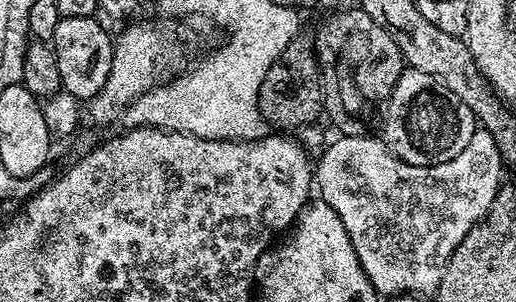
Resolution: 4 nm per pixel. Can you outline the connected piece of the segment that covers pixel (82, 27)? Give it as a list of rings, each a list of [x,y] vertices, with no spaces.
[[[62,16],[59,26],[55,26],[55,34],[51,41],[55,50],[55,62],[59,62],[59,78],[62,89],[82,102],[88,102],[93,99],[95,94],[99,94],[99,90],[103,90],[103,86],[107,82],[107,74],[111,74],[111,58],[115,40],[112,35],[109,37],[108,30],[99,21],[97,16],[88,16],[87,18]]]

